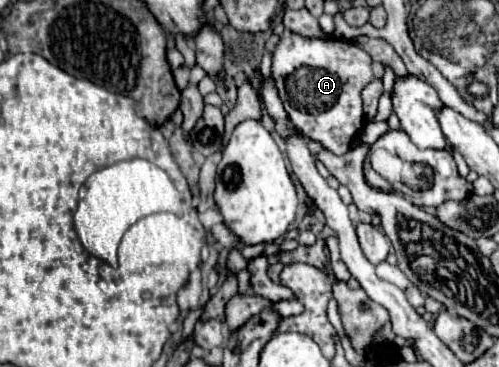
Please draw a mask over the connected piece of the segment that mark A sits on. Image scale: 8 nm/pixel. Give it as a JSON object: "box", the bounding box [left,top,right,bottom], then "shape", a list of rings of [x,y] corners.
{"box":[272,33,374,155],"shape":[[[284,33],[272,55],[272,77],[290,121],[302,135],[324,145],[330,153],[344,155],[366,123],[360,93],[374,81],[372,57],[348,41],[308,39],[298,33]]]}

